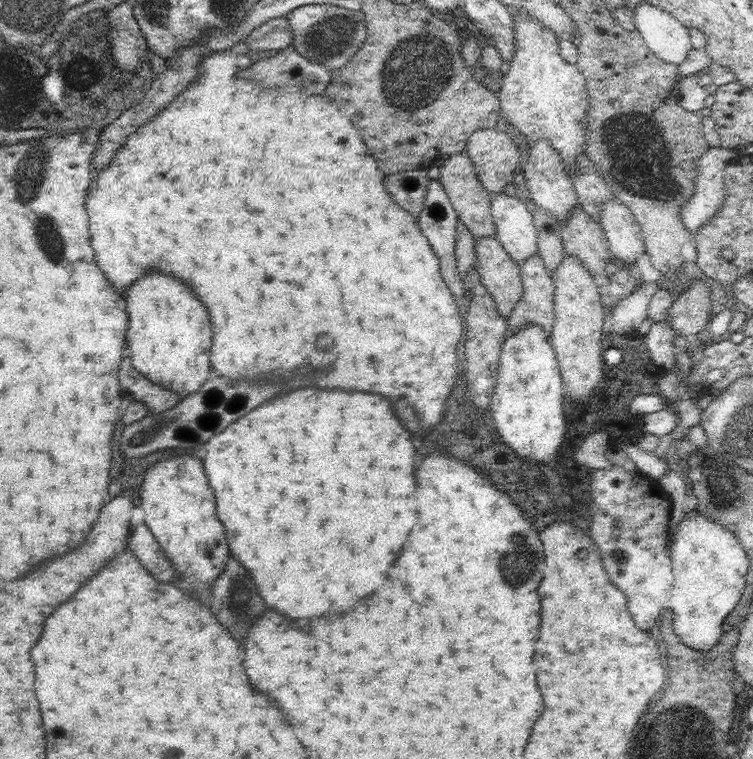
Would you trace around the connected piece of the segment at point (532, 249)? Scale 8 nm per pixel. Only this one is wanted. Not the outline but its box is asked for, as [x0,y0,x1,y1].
[491,191,539,266]

